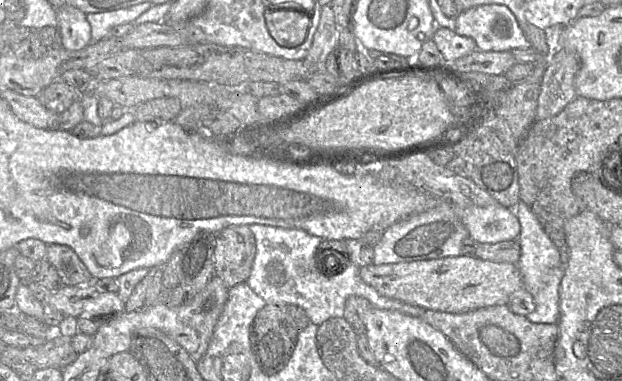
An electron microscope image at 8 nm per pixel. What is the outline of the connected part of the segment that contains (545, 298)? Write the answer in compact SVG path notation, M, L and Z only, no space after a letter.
M556 267L546 275L546 282L534 296L535 309L525 316L530 322L557 324L559 320L559 288L564 267Z

